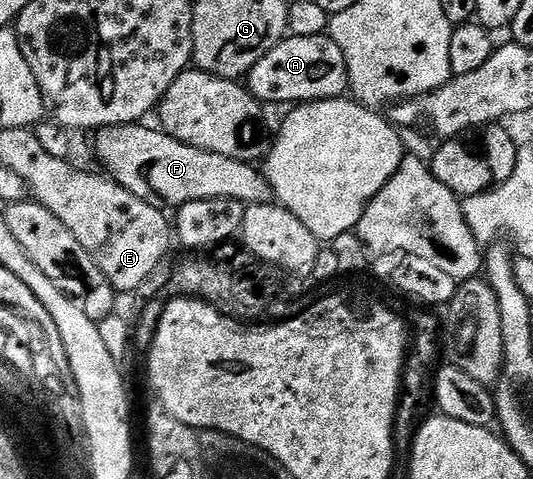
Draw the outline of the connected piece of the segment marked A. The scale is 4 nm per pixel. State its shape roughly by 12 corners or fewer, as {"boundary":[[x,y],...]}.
{"boundary":[[330,34],[281,40],[245,77],[264,105],[338,99],[345,53]]}

